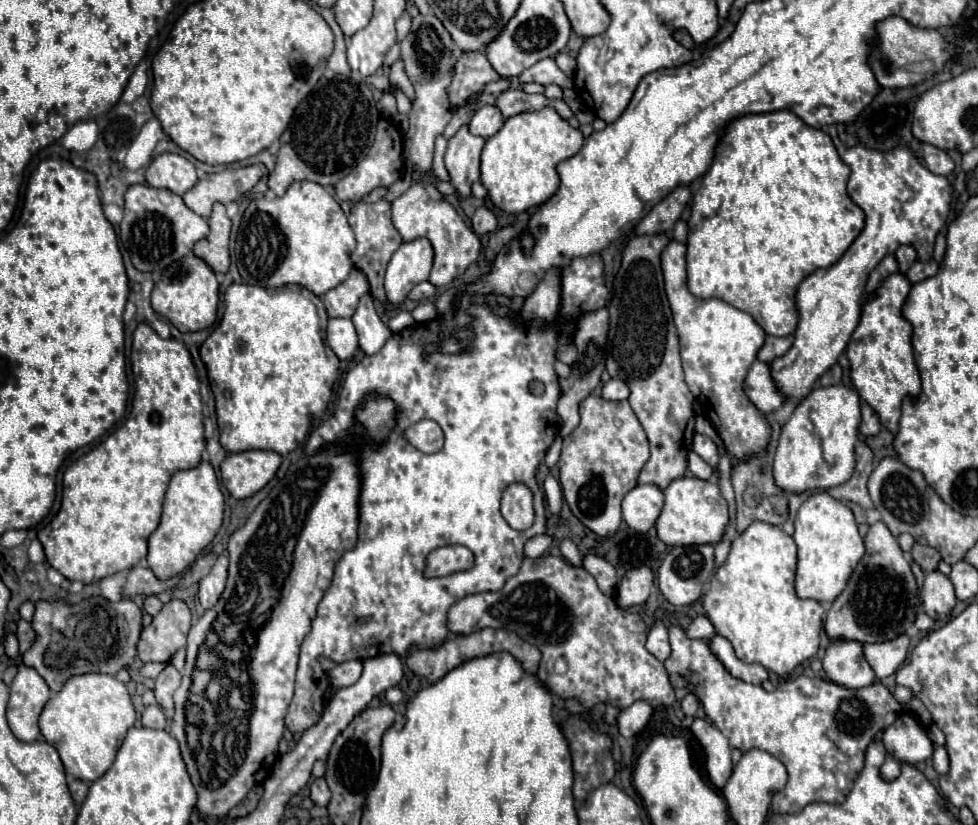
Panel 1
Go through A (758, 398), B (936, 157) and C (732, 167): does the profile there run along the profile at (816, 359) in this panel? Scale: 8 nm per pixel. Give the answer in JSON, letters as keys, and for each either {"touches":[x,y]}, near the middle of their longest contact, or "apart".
{"A":{"touches":[776,384]},"B":{"touches":[930,169]},"C":{"touches":[844,251]}}

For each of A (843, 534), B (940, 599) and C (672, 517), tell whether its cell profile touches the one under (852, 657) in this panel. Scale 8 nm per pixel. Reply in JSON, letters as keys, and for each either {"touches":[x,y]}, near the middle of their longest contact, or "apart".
{"A":"apart","B":"apart","C":"apart"}

